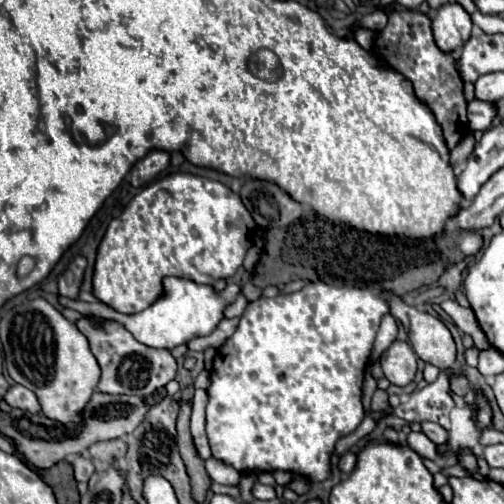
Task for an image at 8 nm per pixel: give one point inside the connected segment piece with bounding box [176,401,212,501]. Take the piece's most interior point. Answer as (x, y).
(199, 476)

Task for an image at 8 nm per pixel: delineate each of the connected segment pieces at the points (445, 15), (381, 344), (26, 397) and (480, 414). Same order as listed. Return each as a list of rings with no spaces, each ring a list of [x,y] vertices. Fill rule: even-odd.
[[[448,1],[446,5],[438,7],[436,17],[432,19],[432,31],[436,45],[442,51],[456,51],[468,41],[472,31],[472,19],[460,3]]]
[[[388,313],[386,317],[382,317],[382,323],[380,323],[380,329],[376,333],[376,341],[374,341],[374,349],[372,349],[372,357],[370,361],[378,361],[380,355],[392,345],[392,341],[396,339],[396,333],[398,333],[398,327],[396,327],[396,319]]]
[[[12,385],[12,387],[8,389],[8,393],[4,395],[4,401],[6,401],[10,407],[26,409],[28,413],[42,413],[38,397],[36,397],[30,389],[26,389],[26,387],[22,387],[22,385]]]
[[[478,397],[478,405],[480,405],[480,409],[476,411],[476,419],[478,419],[478,425],[484,429],[484,427],[488,427],[492,413],[490,413],[490,407],[486,405],[486,401],[480,397]]]

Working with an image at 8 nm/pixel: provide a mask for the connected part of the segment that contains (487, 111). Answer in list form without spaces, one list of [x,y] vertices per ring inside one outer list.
[[[472,99],[468,103],[468,121],[470,121],[470,129],[472,131],[486,131],[494,117],[498,113],[498,107],[490,101],[478,101],[478,99]]]

